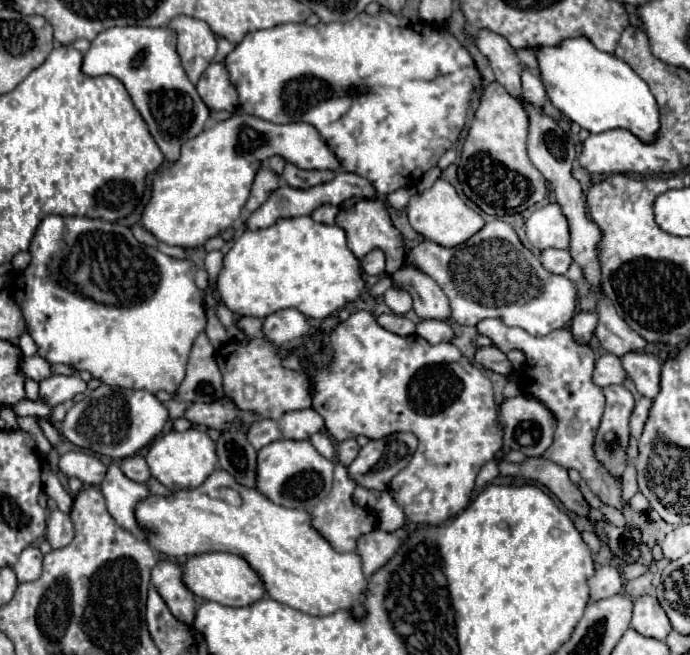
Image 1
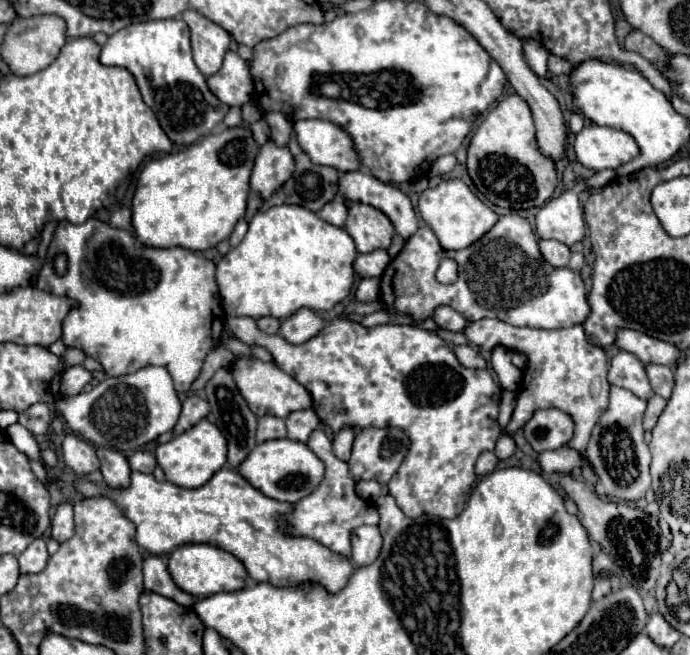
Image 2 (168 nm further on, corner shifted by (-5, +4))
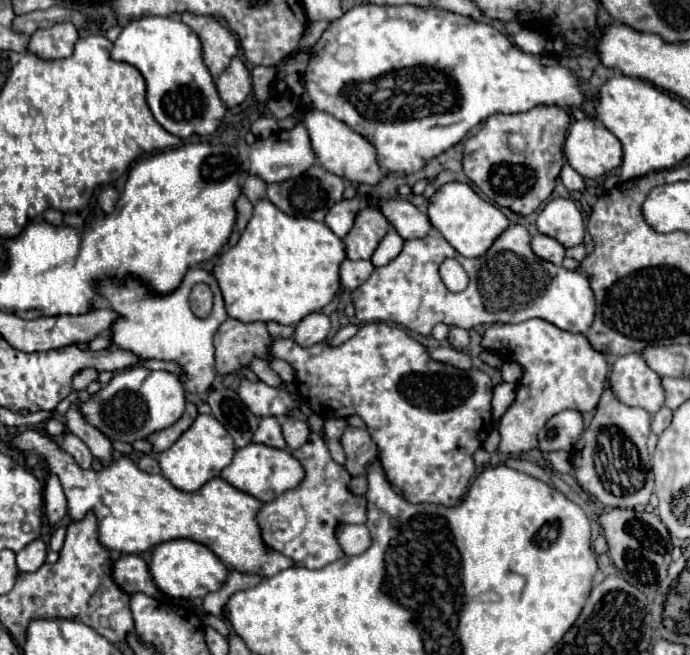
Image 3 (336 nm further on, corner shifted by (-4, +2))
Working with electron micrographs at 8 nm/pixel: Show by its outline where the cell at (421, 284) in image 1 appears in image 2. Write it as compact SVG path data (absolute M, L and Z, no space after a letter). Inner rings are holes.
M439 306L435 310L433 320L439 324L439 328L443 328L447 332L455 332L455 334L463 332L463 328L467 326L467 320L459 312L455 312L453 308L449 308L449 306Z

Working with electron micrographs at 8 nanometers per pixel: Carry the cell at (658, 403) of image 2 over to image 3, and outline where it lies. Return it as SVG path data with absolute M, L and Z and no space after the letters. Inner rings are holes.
M662 406L654 416L652 416L652 432L654 434L662 434L662 430L666 430L666 426L670 424L672 418L672 410L668 406Z

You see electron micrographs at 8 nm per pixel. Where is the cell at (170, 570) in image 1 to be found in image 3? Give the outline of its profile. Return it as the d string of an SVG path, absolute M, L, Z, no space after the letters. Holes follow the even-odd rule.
M128 554L122 556L120 560L114 562L112 568L112 576L116 580L116 584L126 590L128 594L136 594L136 592L144 592L146 596L152 596L156 600L164 600L166 596L156 588L148 562L142 556L136 554Z

